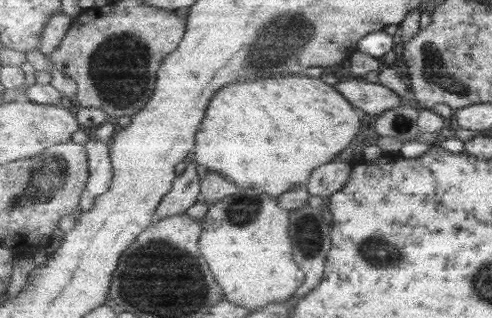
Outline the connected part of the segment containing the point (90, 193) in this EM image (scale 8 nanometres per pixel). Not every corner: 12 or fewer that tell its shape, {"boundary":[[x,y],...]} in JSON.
{"boundary":[[91,130],[85,146],[90,178],[80,212],[109,190],[114,177],[111,143],[100,143]]}

